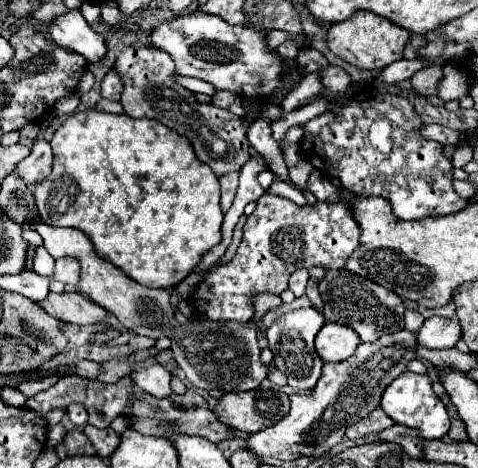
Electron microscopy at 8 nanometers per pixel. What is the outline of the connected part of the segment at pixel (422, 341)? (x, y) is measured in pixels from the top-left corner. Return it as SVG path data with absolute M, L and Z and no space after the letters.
M430 317L418 331L418 345L428 349L446 349L454 347L460 335L460 325L456 321L444 317Z

